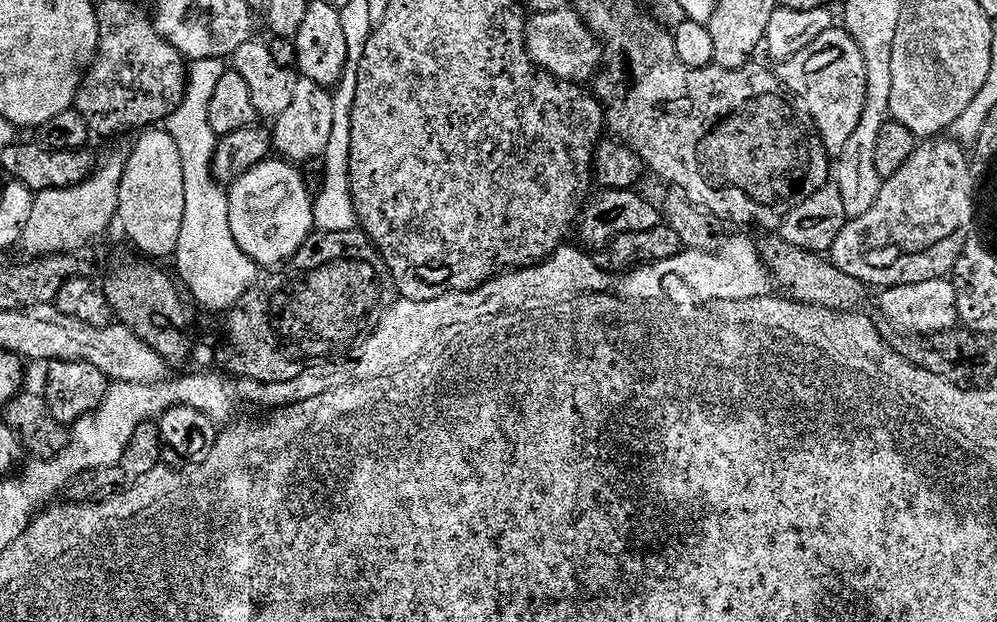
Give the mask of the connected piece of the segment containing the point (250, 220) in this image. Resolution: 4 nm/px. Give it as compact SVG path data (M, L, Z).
M269 158L258 166L254 166L246 174L234 181L227 189L230 206L230 230L234 234L234 242L258 266L264 264L268 270L283 266L291 260L293 254L313 235L312 222L313 197L308 196L308 188L300 177L299 167L280 158Z

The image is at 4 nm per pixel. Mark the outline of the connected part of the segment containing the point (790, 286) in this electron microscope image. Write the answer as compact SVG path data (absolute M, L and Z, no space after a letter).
M764 234L759 237L758 247L760 259L768 268L768 275L781 288L787 299L798 304L813 304L816 308L829 308L835 312L850 312L859 309L864 300L866 286L858 278L850 278L833 266L831 259L819 252L802 250L798 246L790 246L779 234Z

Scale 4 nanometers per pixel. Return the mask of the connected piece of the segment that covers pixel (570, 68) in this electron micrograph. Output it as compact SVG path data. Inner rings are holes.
M571 7L529 15L524 25L524 45L532 63L559 80L584 82L587 76L595 77L602 64L602 45L598 37Z

